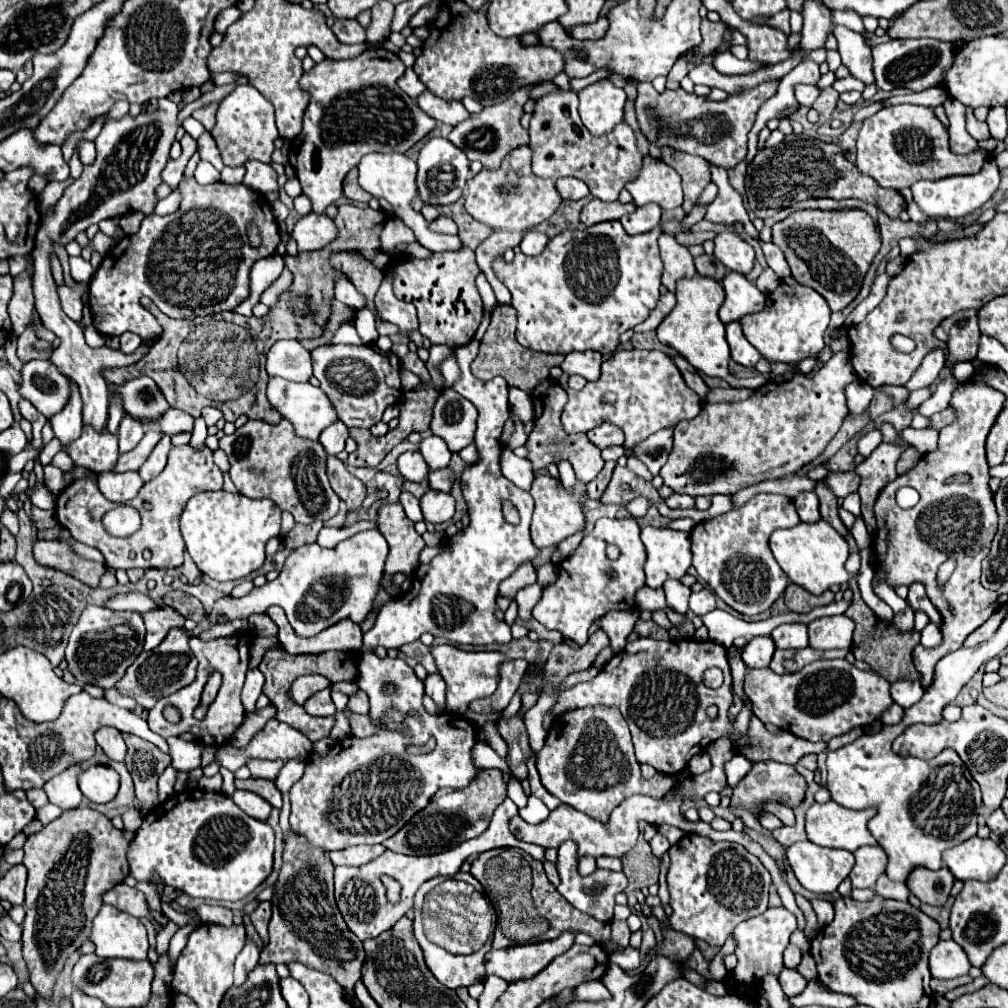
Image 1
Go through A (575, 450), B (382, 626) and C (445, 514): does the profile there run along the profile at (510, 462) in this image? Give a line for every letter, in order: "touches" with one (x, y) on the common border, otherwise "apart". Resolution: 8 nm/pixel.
A: touches (531, 465)
B: touches (506, 477)
C: apart

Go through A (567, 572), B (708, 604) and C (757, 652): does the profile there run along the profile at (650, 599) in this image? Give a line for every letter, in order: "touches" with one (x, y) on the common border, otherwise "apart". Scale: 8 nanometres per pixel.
A: touches (635, 594)
B: apart
C: apart

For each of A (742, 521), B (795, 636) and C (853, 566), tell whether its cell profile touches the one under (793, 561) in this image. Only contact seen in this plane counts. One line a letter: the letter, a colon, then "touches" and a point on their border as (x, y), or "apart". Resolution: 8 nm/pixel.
A: touches (773, 554)
B: apart
C: touches (845, 568)

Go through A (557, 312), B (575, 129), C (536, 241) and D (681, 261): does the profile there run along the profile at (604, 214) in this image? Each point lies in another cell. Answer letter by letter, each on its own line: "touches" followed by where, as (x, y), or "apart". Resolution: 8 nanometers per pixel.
A: touches (599, 222)
B: touches (605, 201)
C: apart
D: apart

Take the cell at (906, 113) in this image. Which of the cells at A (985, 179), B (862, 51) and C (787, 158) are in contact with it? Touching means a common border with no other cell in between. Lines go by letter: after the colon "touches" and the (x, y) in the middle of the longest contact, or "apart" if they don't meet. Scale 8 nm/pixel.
A: touches (950, 175)
B: apart
C: touches (874, 179)

